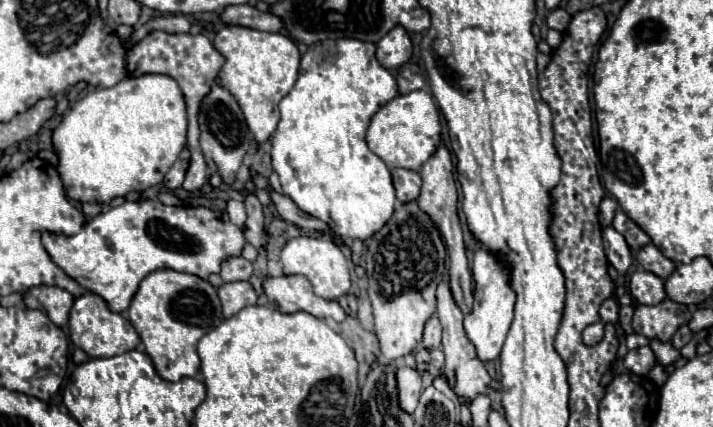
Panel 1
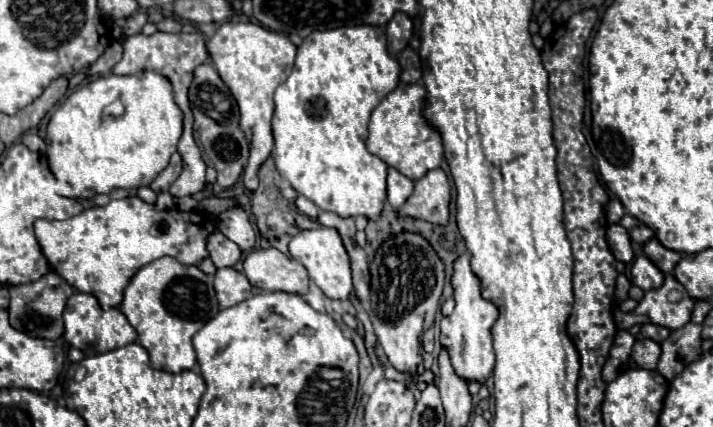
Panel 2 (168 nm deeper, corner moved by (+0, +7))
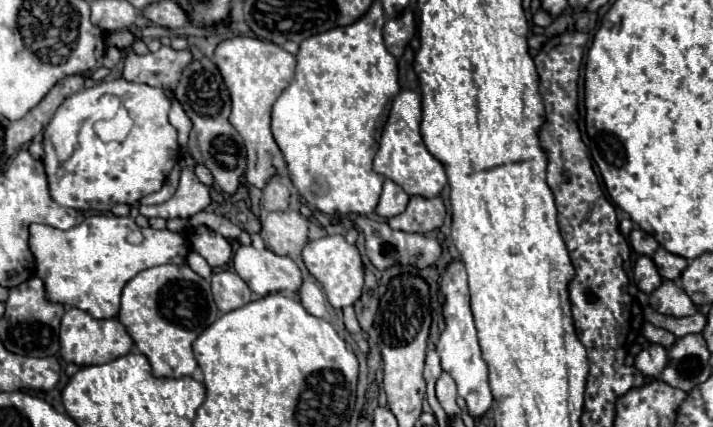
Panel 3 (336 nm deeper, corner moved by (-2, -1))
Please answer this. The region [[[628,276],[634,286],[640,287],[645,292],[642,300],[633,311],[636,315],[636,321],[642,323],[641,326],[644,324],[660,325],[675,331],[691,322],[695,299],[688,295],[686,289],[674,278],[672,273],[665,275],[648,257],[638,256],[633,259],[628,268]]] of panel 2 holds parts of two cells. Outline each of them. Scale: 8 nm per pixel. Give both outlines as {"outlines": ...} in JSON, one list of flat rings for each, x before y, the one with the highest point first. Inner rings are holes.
{"outlines":[[[638,256,633,259,628,268,628,276,634,286,638,286,646,292,662,286,666,275,648,257]],[[667,274,664,284,658,289,646,291,633,313,638,323,653,324,675,331,691,322,695,299,688,295,686,289,674,278]]]}

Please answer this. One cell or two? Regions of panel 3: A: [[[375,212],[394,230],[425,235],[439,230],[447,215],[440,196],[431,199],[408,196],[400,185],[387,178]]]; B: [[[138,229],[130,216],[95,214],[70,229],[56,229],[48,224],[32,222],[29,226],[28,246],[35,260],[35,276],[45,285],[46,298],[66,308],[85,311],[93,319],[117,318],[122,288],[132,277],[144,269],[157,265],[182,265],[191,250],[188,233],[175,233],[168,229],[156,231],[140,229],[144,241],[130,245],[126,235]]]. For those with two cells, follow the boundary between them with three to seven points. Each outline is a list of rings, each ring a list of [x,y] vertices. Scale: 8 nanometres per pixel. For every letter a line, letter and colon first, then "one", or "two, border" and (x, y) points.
A: two, border (410, 196), (402, 212), (386, 219)
B: one

